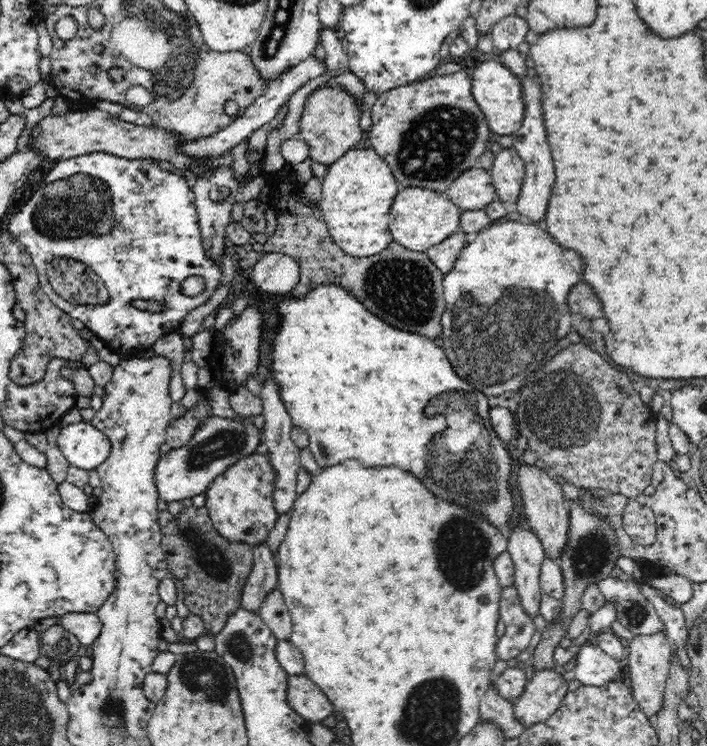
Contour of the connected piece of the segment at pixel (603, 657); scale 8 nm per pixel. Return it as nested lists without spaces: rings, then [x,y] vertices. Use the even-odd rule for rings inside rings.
[[[593,641],[585,644],[574,655],[571,668],[576,680],[585,686],[594,687],[602,687],[604,684],[614,682],[619,671],[618,662]]]

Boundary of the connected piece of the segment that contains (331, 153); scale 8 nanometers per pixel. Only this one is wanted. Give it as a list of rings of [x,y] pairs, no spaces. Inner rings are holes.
[[[323,85],[311,92],[305,101],[299,124],[299,137],[308,144],[310,158],[330,166],[345,152],[358,145],[364,130],[360,127],[361,106],[342,86]]]

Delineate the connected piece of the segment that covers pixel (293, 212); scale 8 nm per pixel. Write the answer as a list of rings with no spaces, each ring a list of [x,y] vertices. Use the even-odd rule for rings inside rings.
[[[261,171],[266,178],[270,191],[267,196],[267,205],[273,214],[276,215],[276,229],[263,244],[263,252],[282,253],[291,256],[300,269],[298,284],[289,290],[287,296],[301,297],[304,293],[322,283],[336,283],[344,285],[356,299],[358,299],[370,312],[388,322],[388,324],[408,332],[424,334],[428,338],[436,338],[442,334],[441,316],[444,312],[443,280],[444,275],[436,268],[436,265],[426,256],[424,252],[414,252],[404,248],[397,242],[390,242],[378,254],[372,256],[354,256],[344,252],[336,241],[332,239],[328,225],[321,209],[317,204],[311,204],[304,197],[303,186],[286,171],[278,173],[266,173]]]

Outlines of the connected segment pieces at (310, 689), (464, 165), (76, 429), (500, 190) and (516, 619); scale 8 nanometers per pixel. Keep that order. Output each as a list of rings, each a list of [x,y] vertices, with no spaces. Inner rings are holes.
[[[289,676],[288,701],[291,707],[311,723],[332,723],[334,705],[316,684],[302,676]]]
[[[462,69],[448,76],[436,75],[379,94],[371,119],[372,126],[367,132],[370,147],[390,165],[400,189],[427,188],[445,193],[446,188],[465,170],[476,166],[490,140],[489,124],[472,97],[471,82]]]
[[[80,421],[63,425],[57,447],[70,465],[90,471],[108,458],[111,444],[103,432]]]
[[[514,147],[502,149],[496,154],[490,176],[498,200],[516,203],[525,177],[525,164]]]
[[[506,586],[501,591],[499,616],[506,625],[506,633],[499,638],[496,646],[498,660],[513,662],[525,656],[526,648],[537,628],[533,616],[524,609],[516,586]]]

